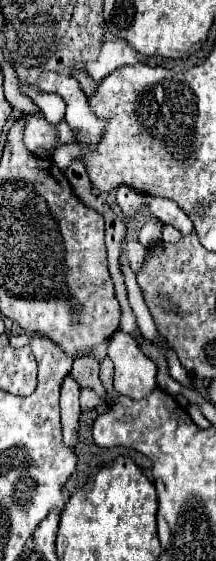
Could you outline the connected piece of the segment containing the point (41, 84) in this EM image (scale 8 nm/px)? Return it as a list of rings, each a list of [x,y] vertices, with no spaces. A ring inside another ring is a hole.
[[[43,72],[35,82],[39,92],[53,92],[63,96],[66,104],[65,120],[71,128],[79,132],[79,136],[89,144],[97,144],[105,124],[97,120],[97,116],[89,110],[87,96],[83,94],[79,82],[73,76],[59,72]]]

